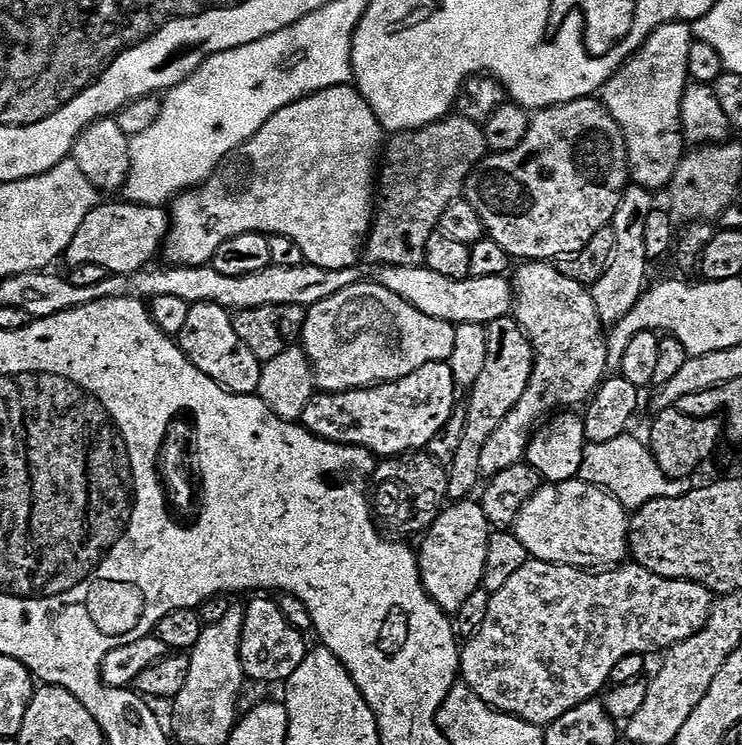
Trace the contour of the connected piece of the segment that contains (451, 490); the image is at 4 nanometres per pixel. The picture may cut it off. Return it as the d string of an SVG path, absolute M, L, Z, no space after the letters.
M511 315L498 318L486 325L488 330L488 349L486 350L486 366L478 382L470 389L469 400L466 400L468 421L465 426L465 437L459 443L454 460L450 465L448 478L448 500L459 502L469 499L472 491L482 484L478 458L482 458L482 446L486 446L486 438L498 430L500 420L514 410L518 398L526 394L526 386L532 377L536 355L528 335L520 329L520 324Z

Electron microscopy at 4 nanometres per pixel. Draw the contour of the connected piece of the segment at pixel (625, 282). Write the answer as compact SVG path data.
M629 186L624 189L618 202L618 210L610 225L614 230L612 261L606 274L602 274L602 278L598 278L598 282L590 288L594 306L598 306L600 321L605 326L617 324L622 318L626 318L626 314L630 314L630 310L634 310L634 306L642 298L649 283L650 261L646 254L646 222L650 222L650 214L654 210L652 196L653 193L649 189Z

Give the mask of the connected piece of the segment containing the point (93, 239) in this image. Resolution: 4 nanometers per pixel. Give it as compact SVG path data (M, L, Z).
M100 202L90 210L90 214L86 214L86 222L82 222L67 250L69 265L94 262L94 266L102 266L111 275L128 276L132 272L145 271L155 261L152 259L161 255L168 238L169 213L160 206L123 203Z

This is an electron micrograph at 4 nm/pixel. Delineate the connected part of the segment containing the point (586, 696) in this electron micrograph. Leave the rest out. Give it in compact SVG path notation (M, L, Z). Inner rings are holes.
M530 558L526 566L522 566L522 570L518 570L518 574L512 575L510 582L502 586L502 590L492 593L490 610L486 610L486 622L482 622L478 634L474 634L474 638L463 645L460 653L460 676L463 683L467 684L470 690L474 690L474 694L478 694L482 702L486 702L492 708L497 708L499 712L509 712L511 716L520 716L531 724L547 726L553 724L558 718L562 718L566 710L574 710L574 706L599 697L609 687L614 666L618 666L622 658L649 654L648 652L656 652L659 648L667 650L698 634L707 626L708 619L712 617L713 603L714 593L708 585L699 584L693 580L662 578L635 562L625 562L615 568L595 572L586 568L551 564Z

